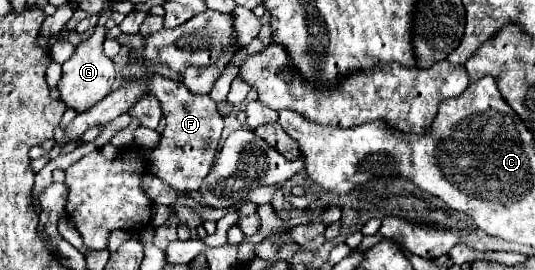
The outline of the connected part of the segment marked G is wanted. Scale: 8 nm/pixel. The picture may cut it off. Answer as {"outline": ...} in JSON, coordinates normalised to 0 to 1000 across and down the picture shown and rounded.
{"outline":[[[181,96],[178,126],[166,133],[159,156],[144,163],[136,207],[118,237],[118,281],[107,311],[107,333],[114,348],[114,370],[129,400],[140,400],[144,415],[166,407],[178,378],[193,370],[207,341],[207,319],[215,304],[215,237],[193,193],[193,156],[196,156],[196,104]]]}

